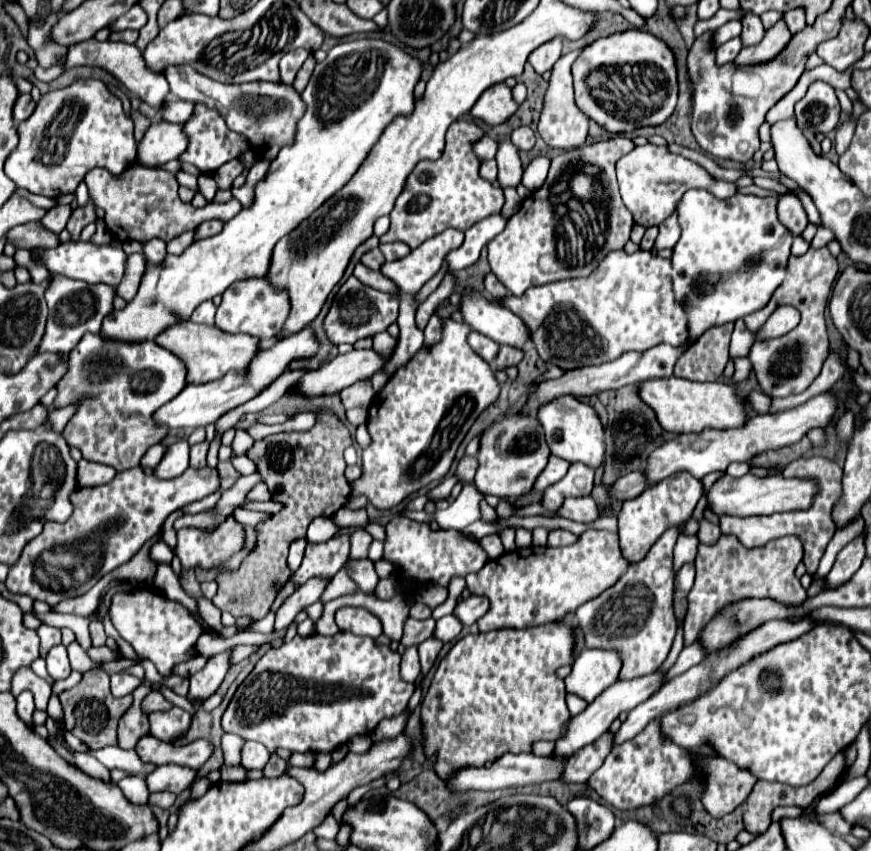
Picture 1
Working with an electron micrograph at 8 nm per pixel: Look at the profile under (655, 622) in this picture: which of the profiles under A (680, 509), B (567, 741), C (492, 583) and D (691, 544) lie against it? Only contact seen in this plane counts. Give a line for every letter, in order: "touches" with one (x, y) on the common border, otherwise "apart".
A: touches (654, 543)
B: touches (637, 676)
C: touches (604, 590)
D: touches (673, 553)

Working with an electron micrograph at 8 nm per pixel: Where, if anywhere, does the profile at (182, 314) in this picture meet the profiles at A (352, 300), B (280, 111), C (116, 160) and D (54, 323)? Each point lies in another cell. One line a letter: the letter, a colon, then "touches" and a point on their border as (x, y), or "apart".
A: apart
B: touches (296, 127)
C: apart
D: touches (102, 320)

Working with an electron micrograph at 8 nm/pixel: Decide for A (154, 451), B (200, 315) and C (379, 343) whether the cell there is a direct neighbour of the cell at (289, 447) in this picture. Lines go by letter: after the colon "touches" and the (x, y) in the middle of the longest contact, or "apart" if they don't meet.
A: apart
B: apart
C: apart

